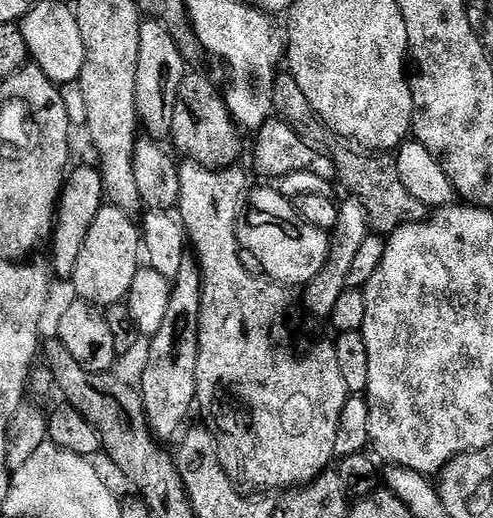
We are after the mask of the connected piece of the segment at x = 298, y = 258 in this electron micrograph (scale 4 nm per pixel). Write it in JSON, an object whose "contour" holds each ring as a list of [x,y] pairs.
{"contour":[[[271,187],[271,189],[255,189],[252,188],[249,193],[249,201],[251,197],[251,210],[246,213],[242,219],[236,220],[235,222],[235,239],[240,250],[246,251],[248,249],[251,252],[251,257],[256,261],[257,264],[263,268],[262,276],[264,278],[270,279],[272,282],[278,283],[284,287],[290,287],[290,285],[299,285],[299,287],[305,287],[316,275],[319,274],[321,270],[325,267],[325,263],[327,262],[327,254],[331,252],[331,237],[328,234],[321,232],[319,229],[315,227],[309,227],[309,223],[305,223],[302,219],[297,215],[297,211],[295,210],[294,204],[290,200],[287,200],[282,197],[279,193],[278,188]]]}

